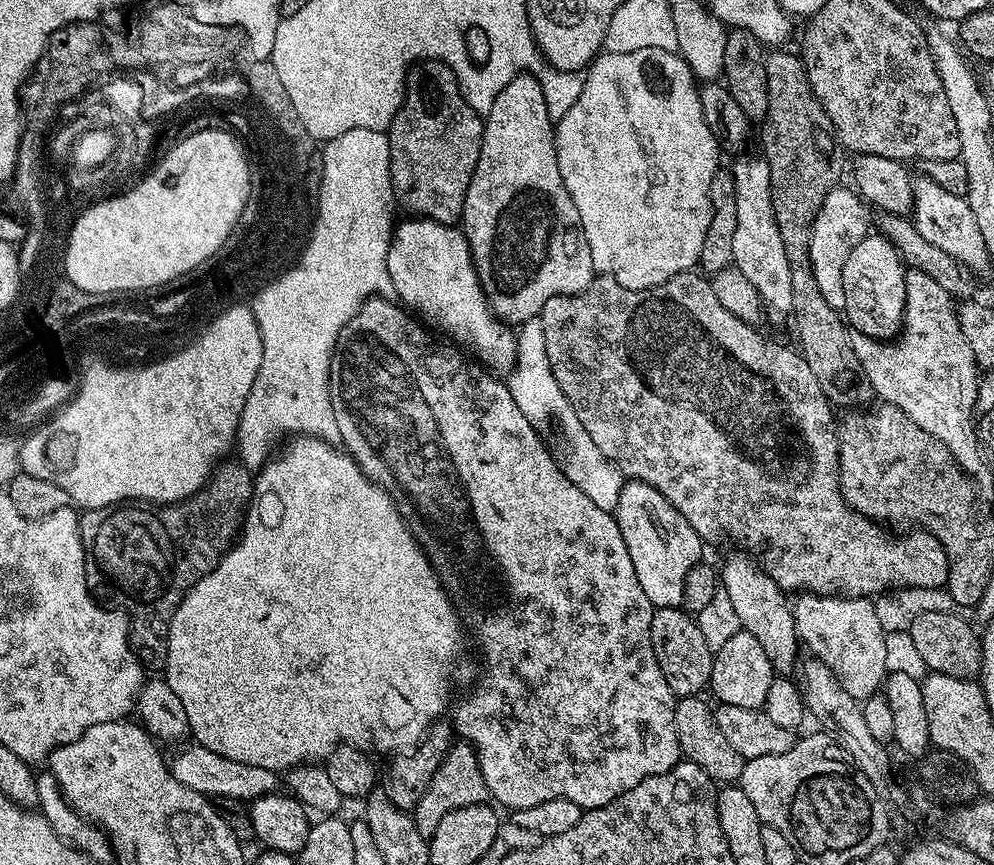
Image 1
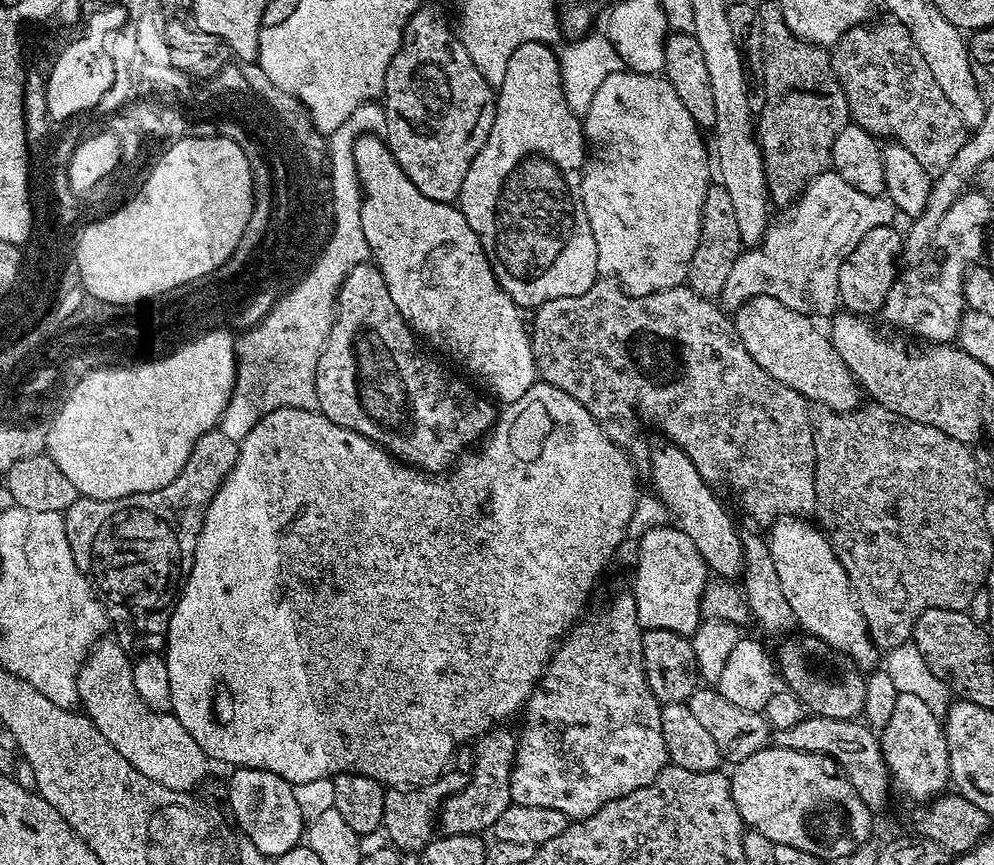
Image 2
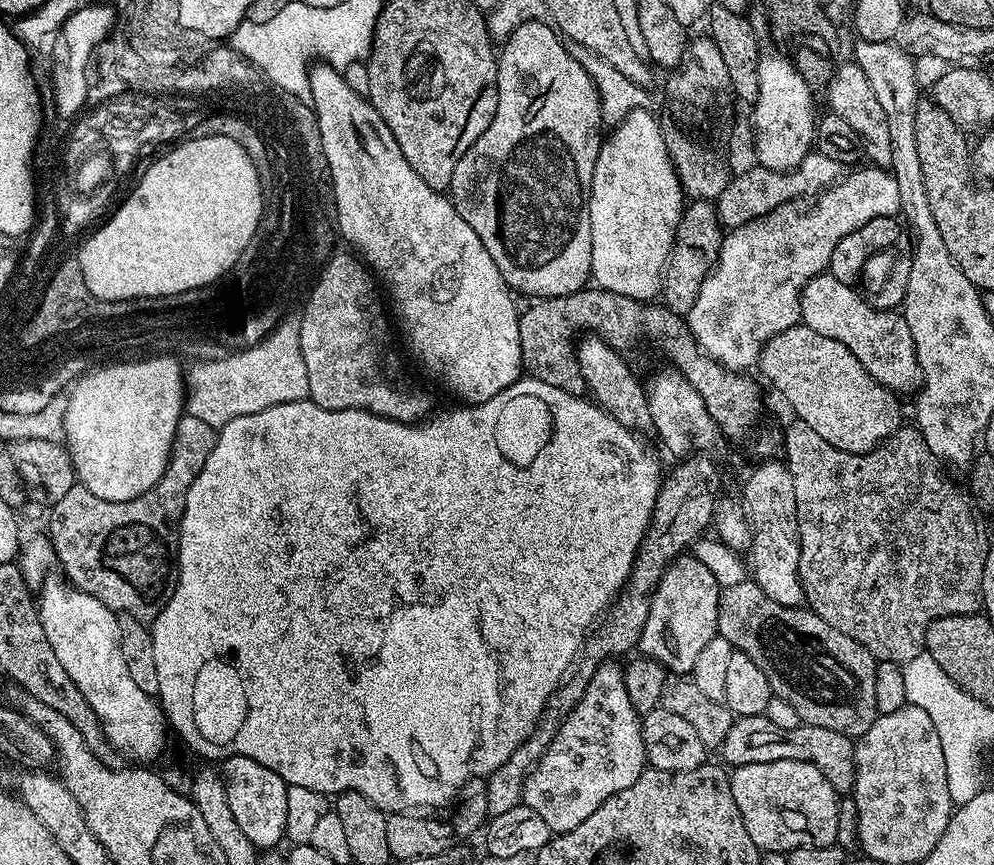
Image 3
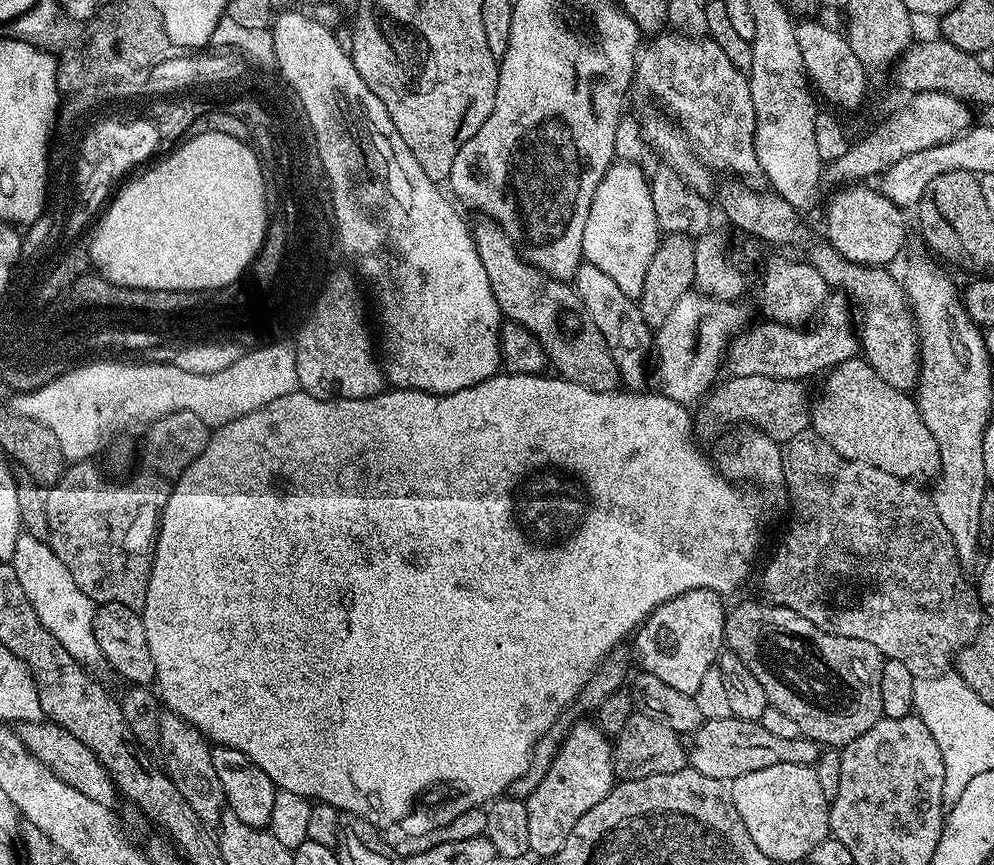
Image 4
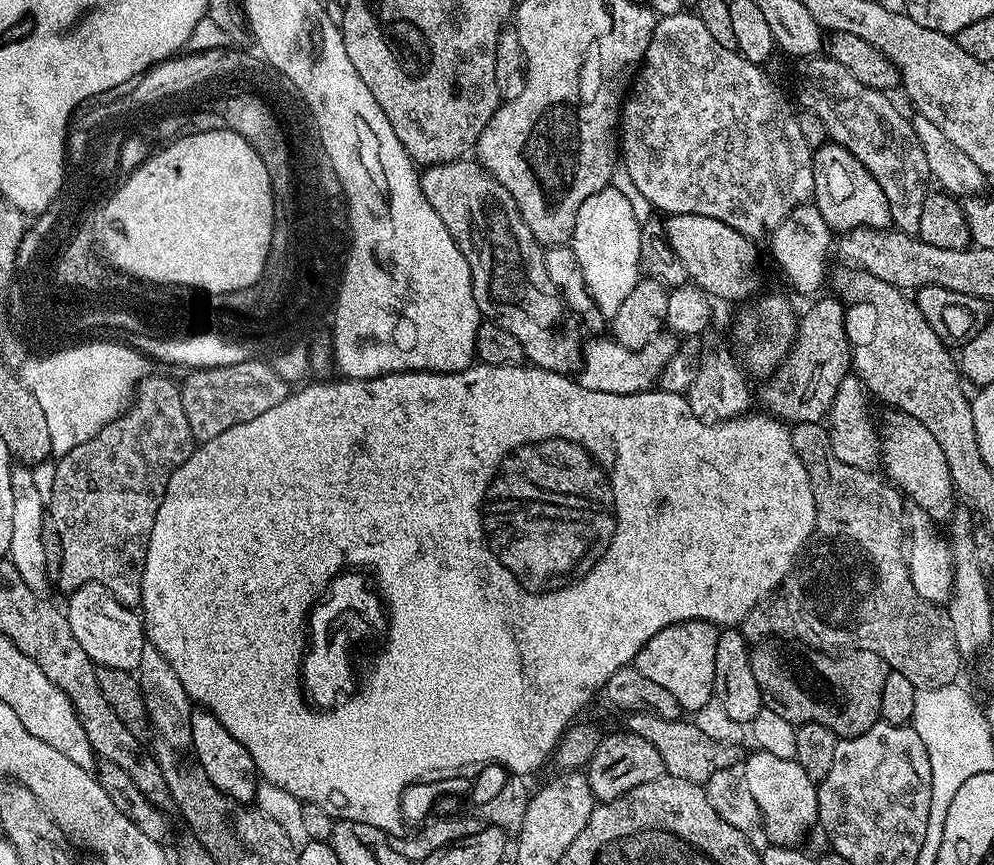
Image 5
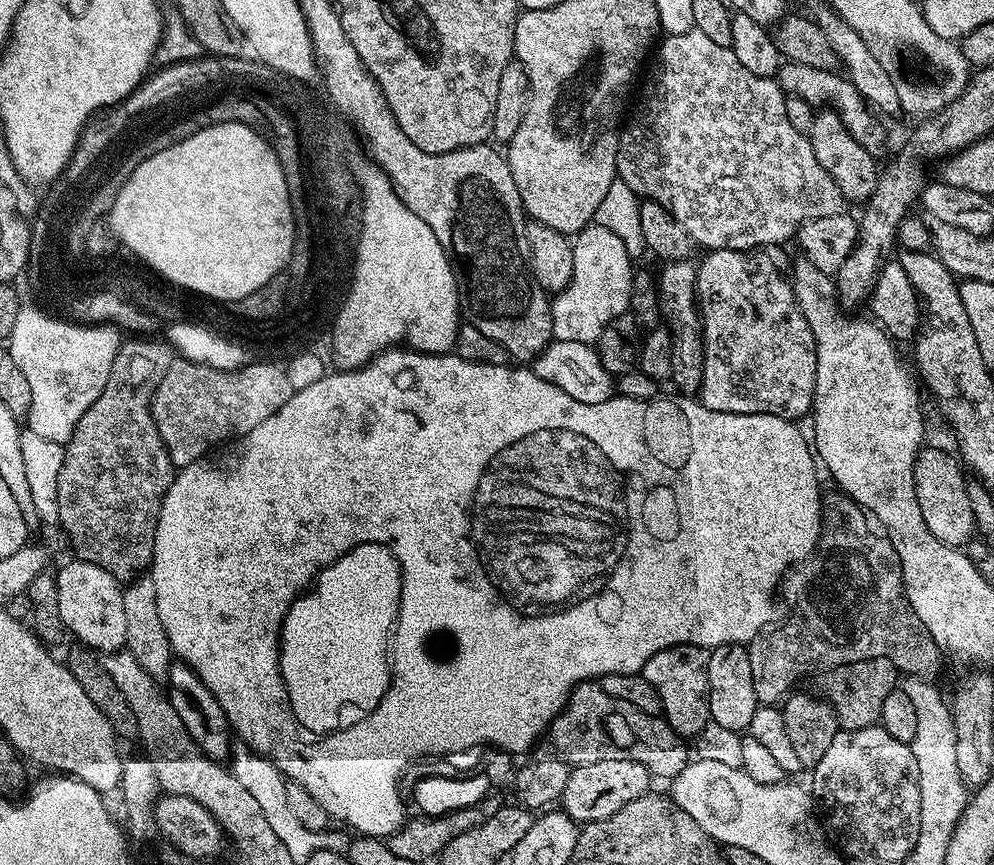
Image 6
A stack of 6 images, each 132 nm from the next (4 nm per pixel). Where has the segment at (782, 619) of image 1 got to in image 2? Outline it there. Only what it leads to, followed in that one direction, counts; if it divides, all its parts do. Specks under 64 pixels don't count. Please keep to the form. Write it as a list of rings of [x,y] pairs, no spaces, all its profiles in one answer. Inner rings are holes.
[[[663,442],[648,456],[648,468],[652,471],[652,488],[656,496],[668,507],[675,527],[681,528],[698,546],[698,554],[706,562],[709,573],[736,578],[744,566],[744,542],[740,530],[736,530],[732,516],[724,509],[724,504],[715,496],[713,485],[702,478],[694,462],[671,442]]]

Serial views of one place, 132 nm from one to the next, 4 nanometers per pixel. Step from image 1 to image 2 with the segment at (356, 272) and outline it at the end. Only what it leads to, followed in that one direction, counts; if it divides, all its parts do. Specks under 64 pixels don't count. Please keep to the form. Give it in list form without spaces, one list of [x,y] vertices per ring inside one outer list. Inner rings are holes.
[[[380,118],[360,119],[342,122],[342,126],[331,132],[326,140],[335,164],[337,223],[331,247],[327,248],[323,259],[316,264],[315,272],[300,288],[284,292],[271,305],[273,308],[268,316],[241,331],[236,340],[236,385],[218,425],[219,432],[226,434],[226,438],[234,438],[237,442],[244,440],[263,416],[279,408],[318,409],[316,367],[320,352],[324,349],[324,341],[327,340],[324,332],[328,329],[331,291],[335,291],[347,266],[356,263],[356,260],[364,264],[370,260],[366,236],[362,234],[362,193],[360,180],[356,177],[352,148],[359,136],[383,133],[384,121]]]

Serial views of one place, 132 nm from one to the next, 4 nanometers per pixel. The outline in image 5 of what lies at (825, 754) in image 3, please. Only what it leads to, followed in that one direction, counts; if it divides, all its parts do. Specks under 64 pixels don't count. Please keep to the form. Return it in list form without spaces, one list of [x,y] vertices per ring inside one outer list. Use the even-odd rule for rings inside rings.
[[[633,712],[627,720],[627,731],[646,738],[658,750],[658,754],[662,754],[665,773],[674,778],[686,778],[690,782],[703,785],[716,771],[731,769],[735,760],[741,759],[739,747],[711,740],[706,734],[702,734],[702,730],[698,730],[696,723],[688,721],[687,724],[687,719],[663,720],[651,716],[649,712]]]

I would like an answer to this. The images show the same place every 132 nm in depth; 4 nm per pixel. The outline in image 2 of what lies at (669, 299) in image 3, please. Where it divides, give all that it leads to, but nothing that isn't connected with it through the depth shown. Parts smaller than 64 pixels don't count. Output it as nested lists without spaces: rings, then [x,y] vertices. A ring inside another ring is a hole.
[[[719,182],[709,183],[706,190],[706,202],[702,206],[702,226],[698,250],[694,250],[694,258],[688,263],[687,287],[693,288],[700,296],[716,298],[726,286],[726,278],[730,278],[730,269],[738,262],[742,245],[738,234],[738,222],[734,215],[734,205],[730,203],[730,190]]]

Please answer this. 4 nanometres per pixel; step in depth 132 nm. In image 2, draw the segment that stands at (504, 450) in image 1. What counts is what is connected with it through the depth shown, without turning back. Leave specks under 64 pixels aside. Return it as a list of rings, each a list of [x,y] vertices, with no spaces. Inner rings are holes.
[[[369,262],[363,264],[361,268],[356,268],[356,271],[352,272],[352,276],[348,277],[348,282],[344,285],[344,293],[341,296],[340,321],[335,323],[335,331],[324,341],[324,349],[320,352],[320,357],[318,358],[318,366],[316,367],[318,410],[323,416],[330,418],[330,422],[334,422],[338,426],[346,426],[346,430],[354,430],[358,434],[370,438],[379,448],[384,448],[390,455],[396,457],[397,460],[422,472],[440,474],[449,466],[455,465],[456,461],[465,455],[473,445],[483,441],[487,437],[488,433],[492,430],[493,424],[496,422],[498,408],[487,395],[477,391],[463,375],[460,375],[461,377],[455,376],[451,372],[451,370],[453,371],[451,367],[448,367],[449,369],[443,368],[435,360],[435,358],[437,359],[435,355],[432,355],[433,357],[427,356],[420,347],[422,347],[421,341],[418,339],[416,333],[408,327],[408,324],[402,318],[402,314],[398,314],[398,306],[394,306],[394,302],[390,298],[390,290],[386,290],[386,282],[375,264]],[[624,590],[621,596],[616,596],[597,616],[581,619],[560,641],[557,649],[544,669],[544,677],[524,703],[524,729],[519,729],[516,746],[516,761],[510,774],[510,794],[513,804],[522,806],[547,806],[550,810],[562,810],[572,820],[581,820],[597,812],[606,802],[614,802],[614,798],[622,798],[626,794],[634,794],[634,790],[642,790],[642,786],[650,786],[658,774],[669,767],[666,740],[662,738],[661,703],[650,690],[650,682],[646,678],[644,659],[642,658],[642,638],[644,632],[638,622],[638,610],[631,591]]]

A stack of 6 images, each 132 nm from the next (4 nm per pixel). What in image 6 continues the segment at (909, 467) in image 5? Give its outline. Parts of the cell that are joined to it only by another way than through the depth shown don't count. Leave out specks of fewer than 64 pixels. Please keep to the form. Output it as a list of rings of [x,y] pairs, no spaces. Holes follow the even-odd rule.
[[[921,448],[914,462],[914,482],[918,506],[922,509],[922,518],[926,518],[926,526],[930,526],[930,534],[934,534],[938,542],[964,546],[972,535],[977,535],[978,529],[968,493],[969,481],[964,480],[965,469],[953,453],[952,456],[940,448]]]

